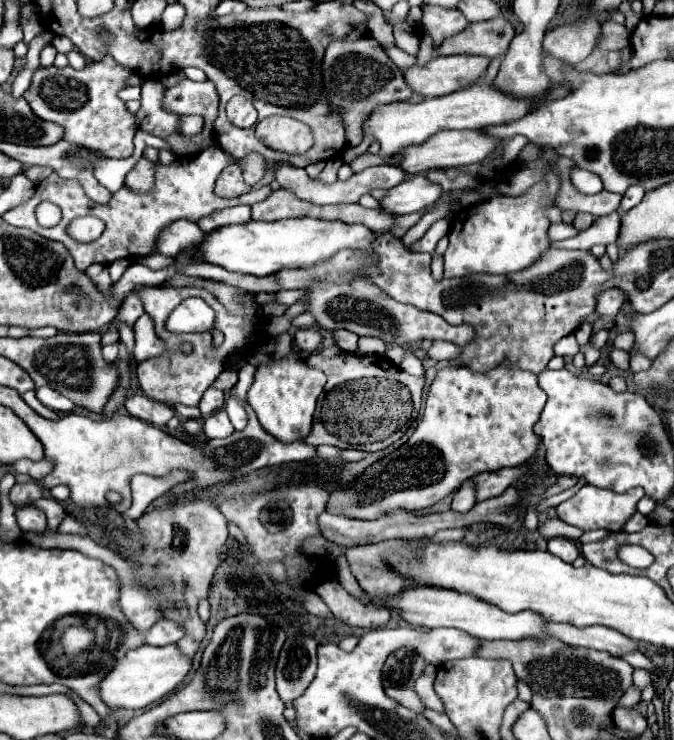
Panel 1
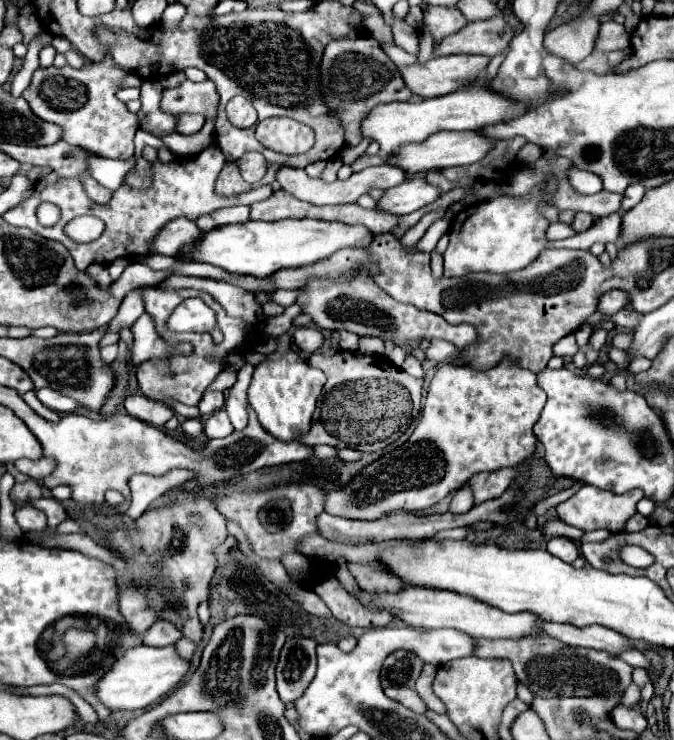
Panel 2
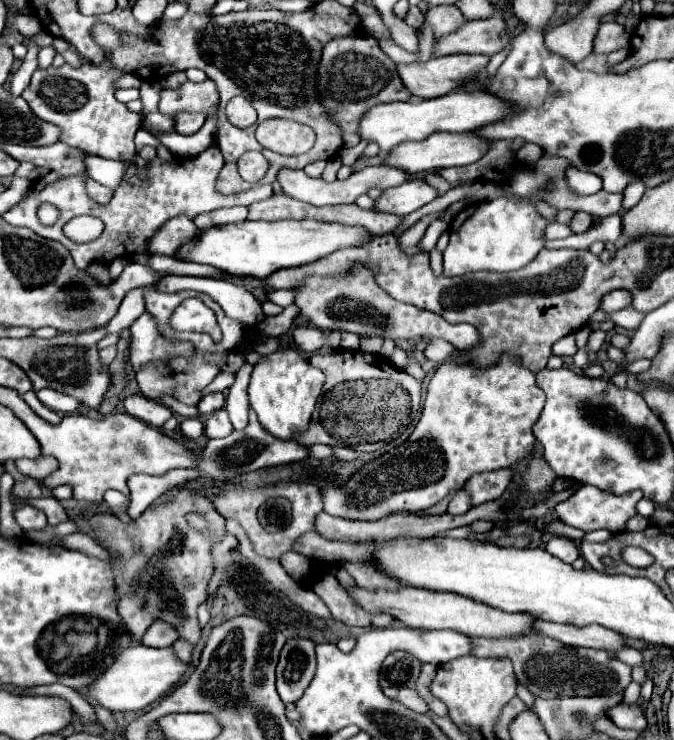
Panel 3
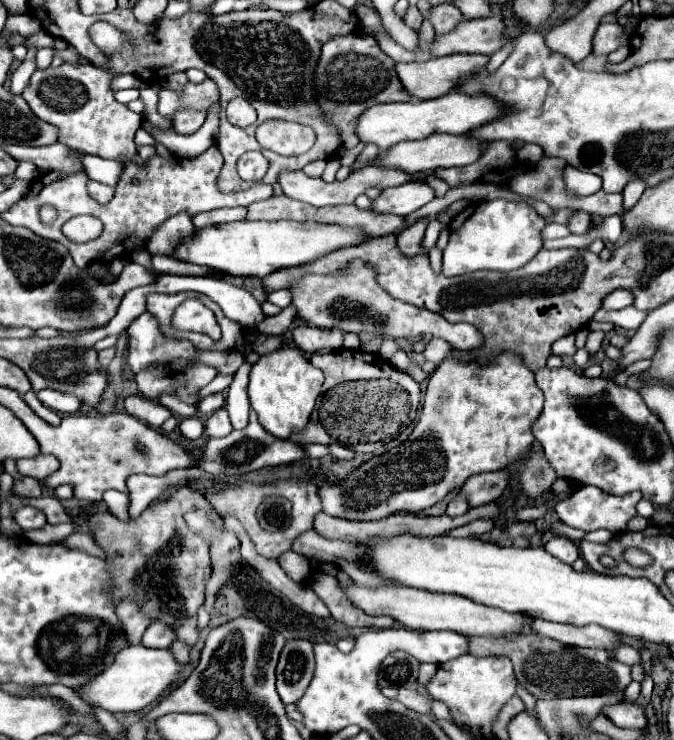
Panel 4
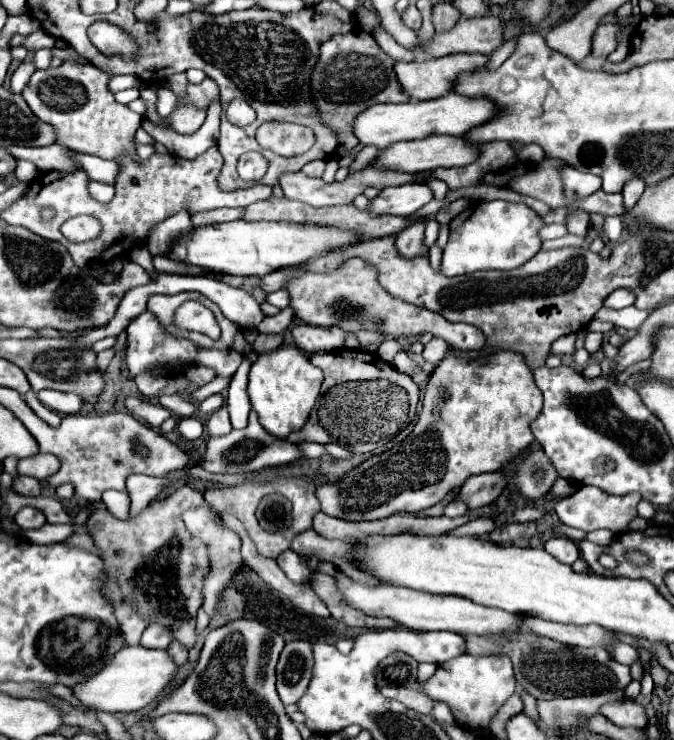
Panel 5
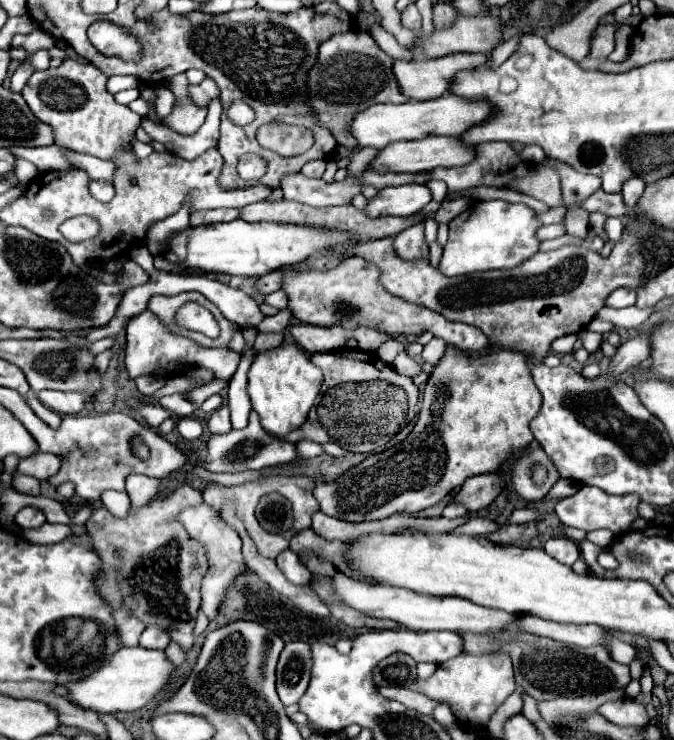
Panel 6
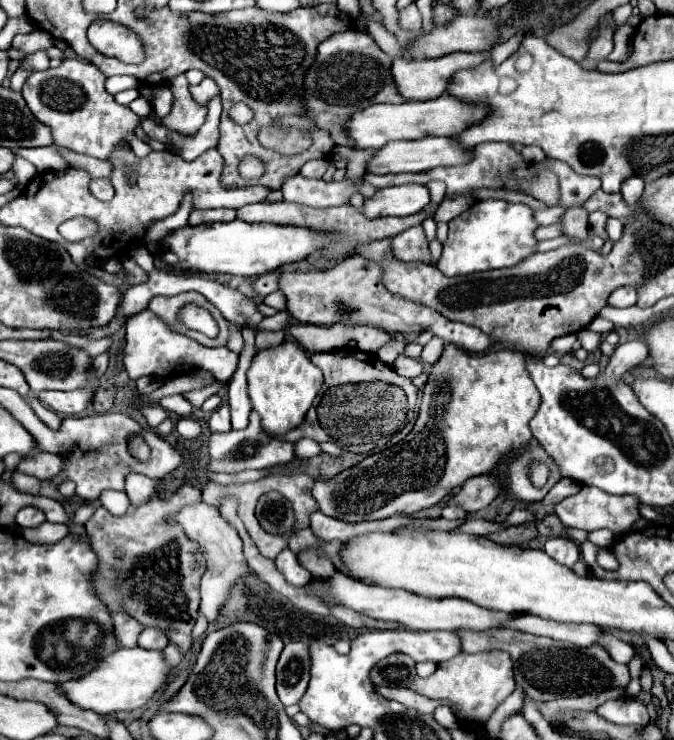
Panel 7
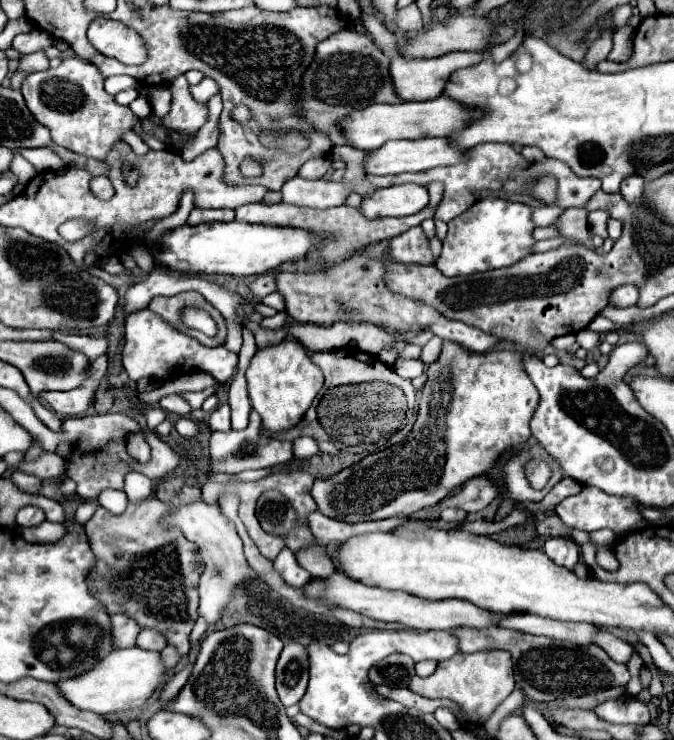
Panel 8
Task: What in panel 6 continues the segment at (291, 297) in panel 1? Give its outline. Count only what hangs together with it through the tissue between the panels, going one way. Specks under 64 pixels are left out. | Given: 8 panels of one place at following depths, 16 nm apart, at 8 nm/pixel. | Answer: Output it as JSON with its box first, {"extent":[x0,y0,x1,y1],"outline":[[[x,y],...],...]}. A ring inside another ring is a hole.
{"extent":[266,290,288,310],"outline":[[[278,290],[278,292],[274,292],[274,294],[268,294],[268,296],[266,296],[266,302],[268,302],[270,306],[276,306],[278,310],[284,310],[284,308],[288,306],[288,296],[286,296],[284,290]]]}

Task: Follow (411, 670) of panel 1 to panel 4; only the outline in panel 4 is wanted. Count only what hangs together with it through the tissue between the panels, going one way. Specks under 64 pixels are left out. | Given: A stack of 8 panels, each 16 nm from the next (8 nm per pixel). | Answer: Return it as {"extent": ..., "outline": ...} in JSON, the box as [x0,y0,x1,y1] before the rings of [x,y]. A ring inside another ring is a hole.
{"extent":[378,652,420,688],"outline":[[[392,652],[382,662],[378,676],[384,676],[384,684],[412,688],[412,684],[416,684],[416,678],[418,678],[418,668],[420,668],[420,662],[410,654]]]}

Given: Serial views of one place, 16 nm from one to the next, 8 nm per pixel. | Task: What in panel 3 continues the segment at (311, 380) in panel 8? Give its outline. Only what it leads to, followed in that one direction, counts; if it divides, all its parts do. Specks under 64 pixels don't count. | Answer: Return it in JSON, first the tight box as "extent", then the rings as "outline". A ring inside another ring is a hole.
{"extent":[248,348,326,440],"outline":[[[288,348],[284,352],[264,356],[254,366],[252,380],[248,386],[248,400],[266,432],[276,436],[278,440],[292,440],[292,436],[308,430],[310,416],[314,412],[316,398],[322,392],[324,380],[326,376],[322,370],[310,366],[298,350]]]}

